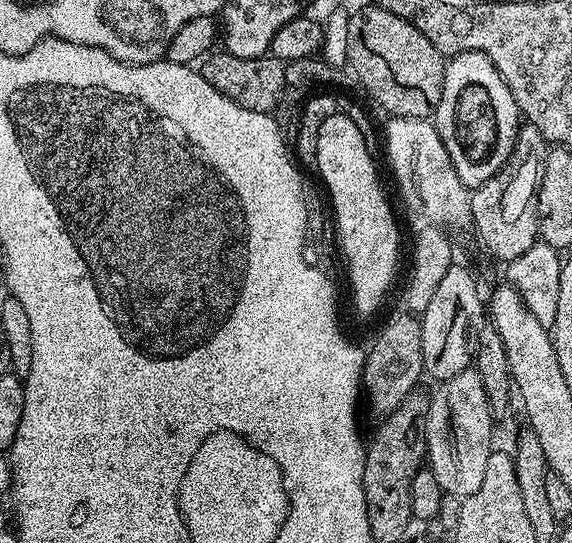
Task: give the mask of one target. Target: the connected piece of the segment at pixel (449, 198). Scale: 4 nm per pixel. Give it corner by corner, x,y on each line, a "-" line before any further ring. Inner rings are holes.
391,116
386,125
386,153
401,193
422,208
427,222
447,231
469,230
472,219
471,190
463,184
452,165
434,124
427,118

